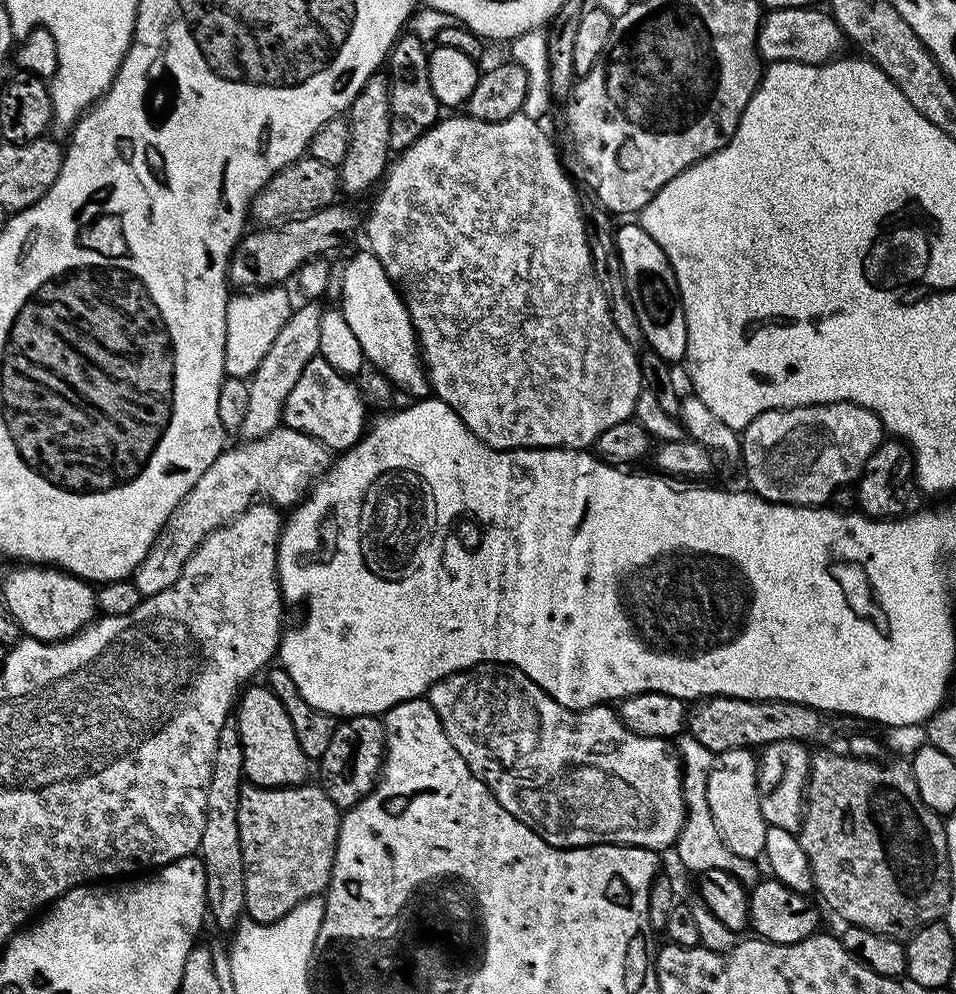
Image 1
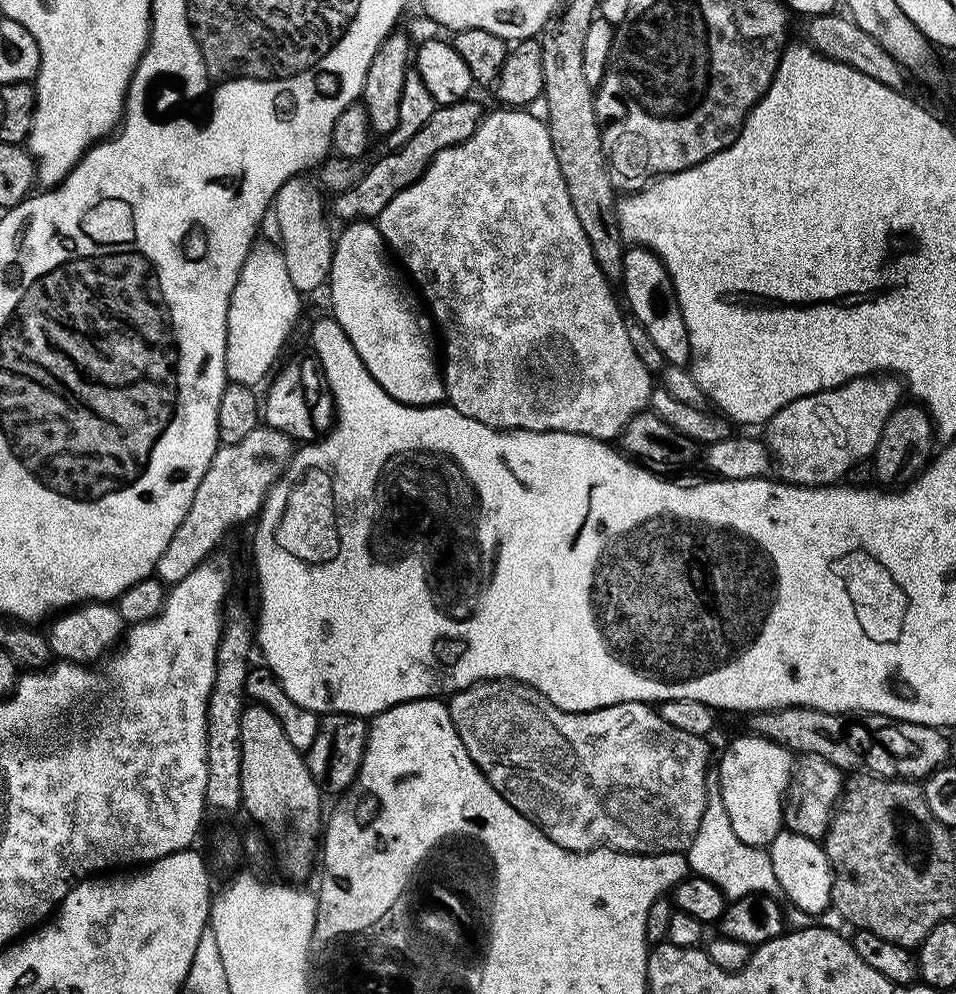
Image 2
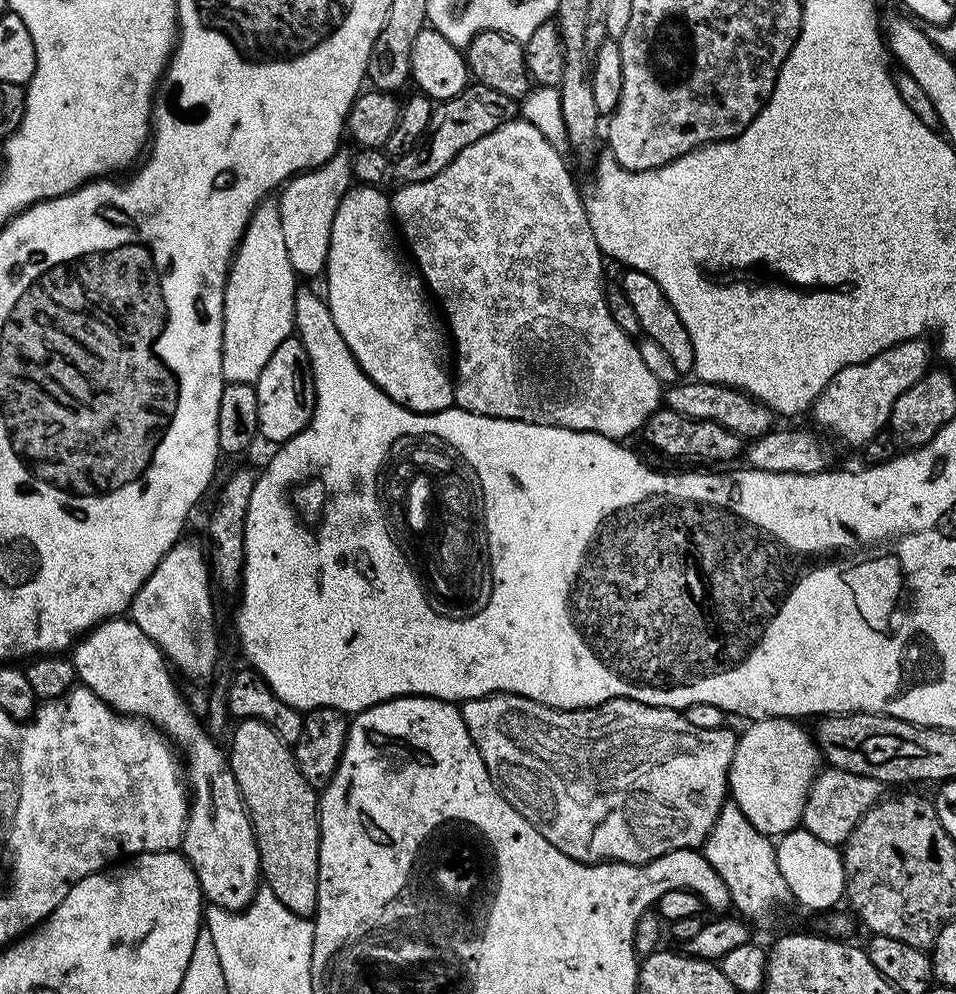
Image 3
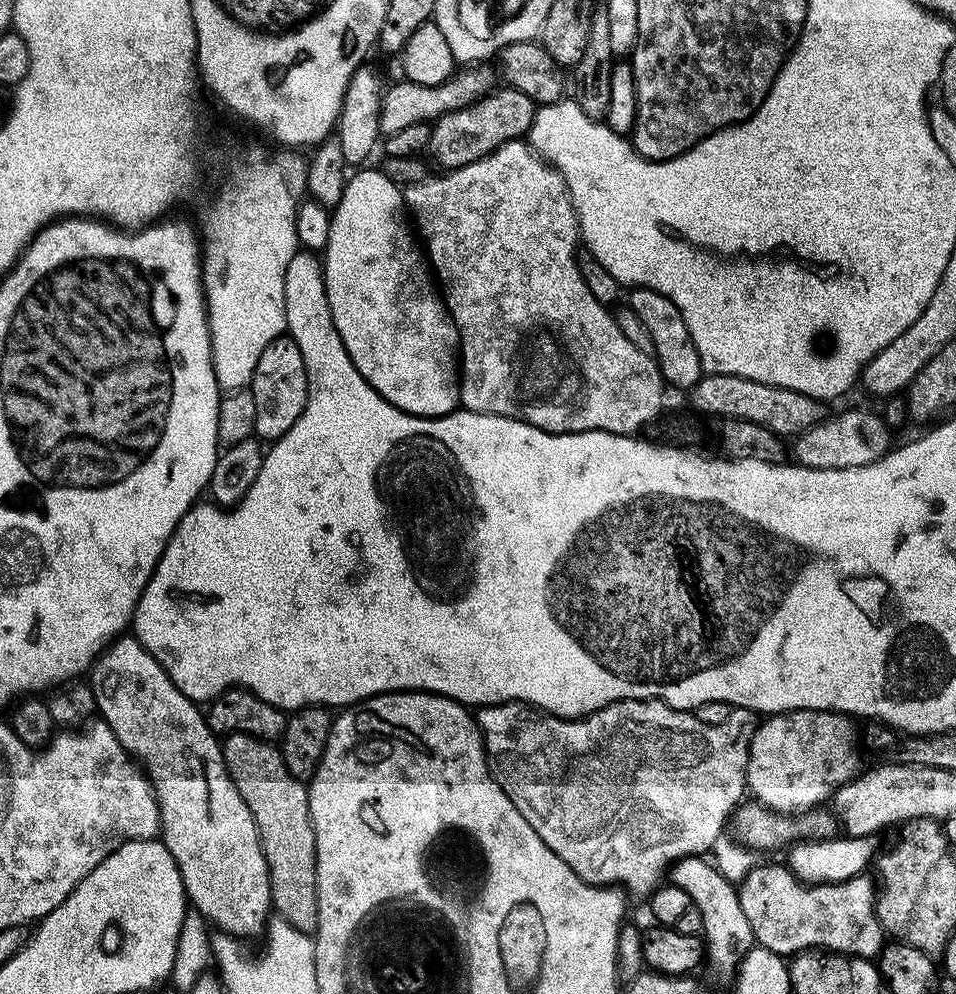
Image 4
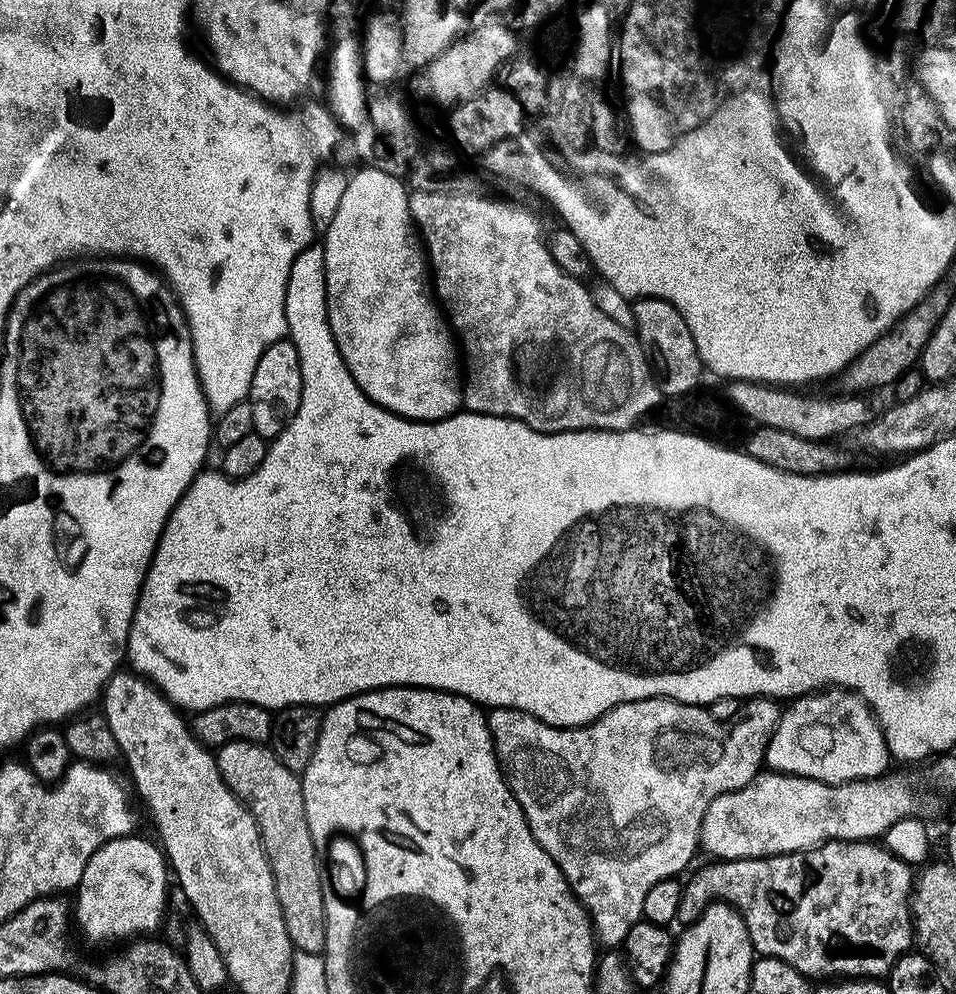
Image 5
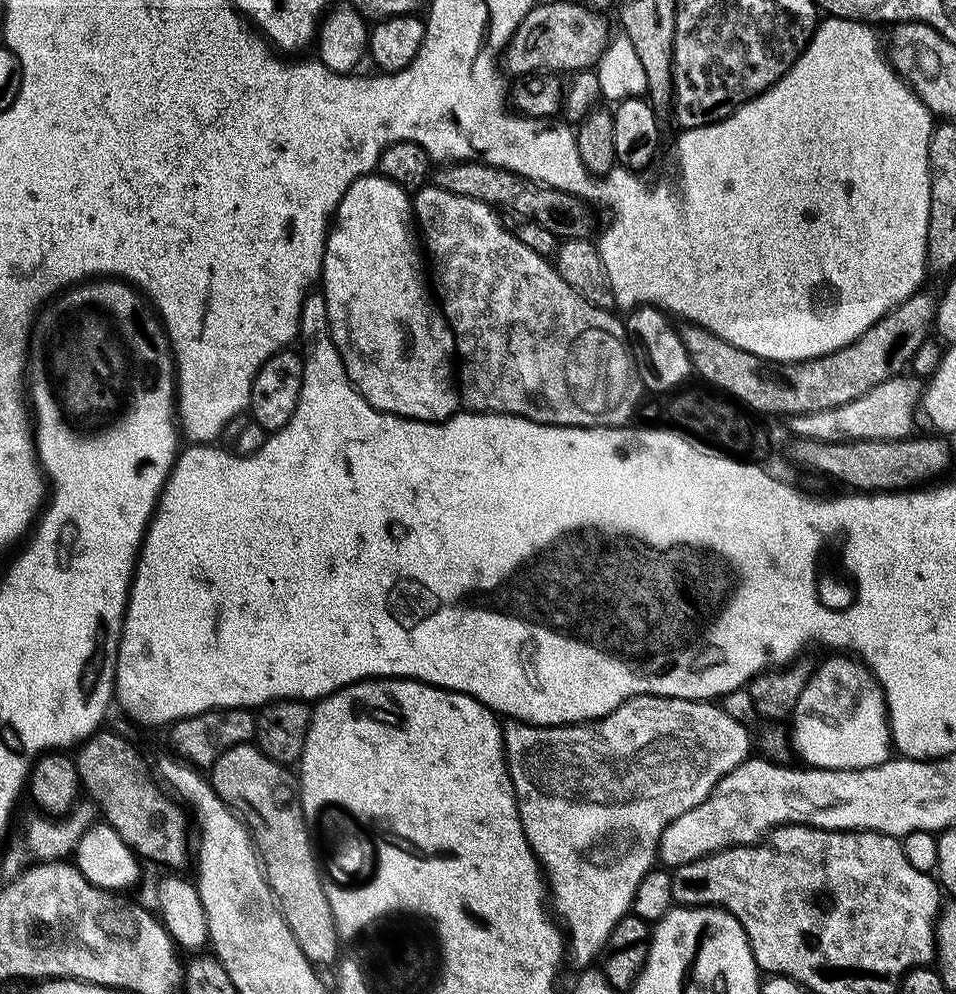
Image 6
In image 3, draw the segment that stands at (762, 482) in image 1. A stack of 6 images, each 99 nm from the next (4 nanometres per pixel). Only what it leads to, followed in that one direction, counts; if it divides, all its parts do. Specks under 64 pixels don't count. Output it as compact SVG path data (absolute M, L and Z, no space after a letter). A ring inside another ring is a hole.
M924 338L907 340L874 354L874 358L866 362L838 370L811 406L810 416L816 419L815 427L825 428L844 444L863 446L872 442L879 432L888 428L894 402L933 367L934 348L926 341Z

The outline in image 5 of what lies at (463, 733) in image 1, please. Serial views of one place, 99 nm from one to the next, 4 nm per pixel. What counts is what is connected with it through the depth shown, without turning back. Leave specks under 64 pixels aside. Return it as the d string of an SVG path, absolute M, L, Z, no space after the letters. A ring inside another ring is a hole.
M652 696L648 700L635 700L619 704L600 716L591 724L581 724L579 728L555 728L553 724L542 722L522 710L513 708L494 708L487 713L488 729L492 735L492 745L496 751L496 760L500 764L500 773L508 783L508 788L514 794L518 806L522 806L522 814L542 850L554 858L558 870L566 878L570 890L584 905L592 923L595 939L608 950L616 950L623 945L626 934L635 926L644 915L642 902L646 902L646 893L650 886L659 880L670 880L679 877L680 871L692 860L692 855L698 852L700 842L700 827L704 821L706 810L714 798L739 788L745 788L761 771L764 753L771 736L779 724L781 705L766 696L751 697L743 705L741 720L733 719L729 723L718 721L711 716L707 707L698 704L684 704L680 700L669 700L666 696Z

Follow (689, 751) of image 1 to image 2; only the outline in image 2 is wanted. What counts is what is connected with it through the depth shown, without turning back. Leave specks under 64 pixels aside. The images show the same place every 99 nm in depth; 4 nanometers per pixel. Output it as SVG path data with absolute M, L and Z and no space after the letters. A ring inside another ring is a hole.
M716 768L707 774L707 804L702 814L691 845L686 850L689 869L698 876L714 882L722 889L727 899L740 899L757 894L775 895L779 887L767 849L742 842L734 832L724 799L722 799L721 778Z

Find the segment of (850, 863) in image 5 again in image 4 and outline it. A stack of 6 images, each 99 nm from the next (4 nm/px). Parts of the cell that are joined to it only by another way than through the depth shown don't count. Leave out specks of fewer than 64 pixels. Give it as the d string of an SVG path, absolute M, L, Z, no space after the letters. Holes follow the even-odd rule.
M764 862L757 863L756 867L750 869L744 880L741 880L738 884L738 895L740 897L740 905L742 906L742 914L745 915L746 922L749 923L749 933L751 938L753 937L756 939L753 941L755 941L759 947L765 948L766 950L774 950L778 955L785 958L791 958L795 956L797 952L807 952L816 949L827 951L835 955L855 956L857 959L871 959L879 953L884 944L884 932L876 918L876 888L873 881L870 878L870 881L866 878L867 875L861 874L854 876L852 879L847 879L844 882L811 885L808 883L801 883L797 880L789 867L785 866L783 863L780 864L764 864Z

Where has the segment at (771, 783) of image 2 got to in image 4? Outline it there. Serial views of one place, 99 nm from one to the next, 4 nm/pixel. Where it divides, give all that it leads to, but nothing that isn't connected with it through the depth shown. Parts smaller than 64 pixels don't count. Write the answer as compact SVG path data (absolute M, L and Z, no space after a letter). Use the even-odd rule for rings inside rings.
M804 709L802 711L792 711L786 713L775 713L770 717L767 717L766 722L761 721L757 725L757 729L752 733L751 745L748 747L747 758L747 782L746 786L749 793L754 794L753 799L767 808L769 811L779 812L780 815L799 815L809 810L819 807L820 802L824 803L829 799L829 796L833 791L840 788L842 785L848 783L852 779L855 779L860 766L858 766L858 756L854 748L854 732L850 724L851 719L843 713L836 712L818 712Z

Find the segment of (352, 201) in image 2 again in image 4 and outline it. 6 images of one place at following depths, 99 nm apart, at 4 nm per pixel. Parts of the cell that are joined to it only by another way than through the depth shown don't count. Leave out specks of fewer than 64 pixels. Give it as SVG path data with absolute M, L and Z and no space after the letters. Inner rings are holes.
M507 86L498 88L489 91L488 95L478 98L470 106L466 106L462 110L454 110L434 121L426 156L429 161L432 159L440 167L438 169L461 168L470 162L481 160L483 156L487 156L489 152L492 152L498 146L502 146L506 141L523 137L532 129L532 123L536 121L536 109L538 107L536 101L531 100L526 94L522 94L522 90L517 88Z

